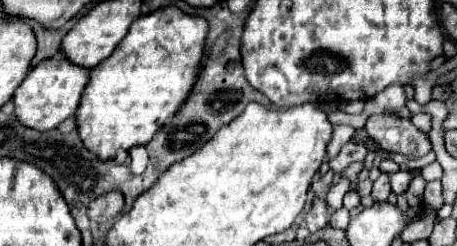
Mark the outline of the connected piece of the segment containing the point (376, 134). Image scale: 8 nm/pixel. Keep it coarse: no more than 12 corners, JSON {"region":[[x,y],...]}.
{"region":[[375,115],[367,135],[385,151],[421,157],[433,149],[411,119]]}

